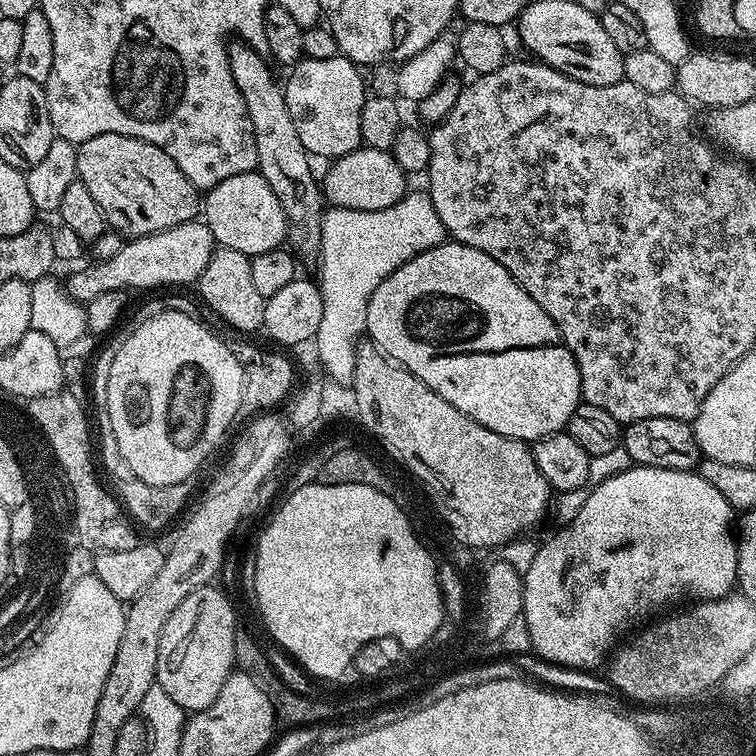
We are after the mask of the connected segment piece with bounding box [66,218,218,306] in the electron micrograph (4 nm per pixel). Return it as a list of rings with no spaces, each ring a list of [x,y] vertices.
[[[203,219],[187,220],[149,236],[129,239],[114,258],[96,260],[89,268],[78,269],[66,280],[66,287],[73,299],[86,306],[98,298],[98,294],[107,292],[121,292],[128,288],[164,288],[167,284],[195,285],[217,247],[214,234],[210,234],[210,226]]]

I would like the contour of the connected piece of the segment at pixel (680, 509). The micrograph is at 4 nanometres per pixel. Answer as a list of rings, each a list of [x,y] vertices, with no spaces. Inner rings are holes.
[[[633,466],[624,473],[614,474],[606,478],[600,485],[592,488],[590,498],[578,511],[577,517],[563,525],[548,541],[541,543],[534,555],[534,562],[522,573],[524,577],[524,610],[523,618],[529,626],[531,651],[552,664],[561,664],[564,668],[596,668],[609,659],[610,653],[617,647],[620,635],[631,626],[635,620],[680,600],[683,596],[693,596],[693,601],[717,600],[729,595],[737,587],[736,583],[736,545],[734,539],[734,509],[695,471],[679,472],[665,468],[641,468]]]

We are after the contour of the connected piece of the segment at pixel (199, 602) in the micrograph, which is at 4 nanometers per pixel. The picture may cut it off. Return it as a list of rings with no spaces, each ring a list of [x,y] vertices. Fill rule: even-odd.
[[[205,586],[186,594],[182,598],[182,606],[170,614],[166,626],[162,626],[162,642],[158,642],[158,670],[156,671],[157,685],[178,702],[185,713],[206,710],[218,698],[220,684],[223,684],[224,674],[228,671],[228,661],[231,660],[232,613],[229,612],[228,602],[219,587]]]

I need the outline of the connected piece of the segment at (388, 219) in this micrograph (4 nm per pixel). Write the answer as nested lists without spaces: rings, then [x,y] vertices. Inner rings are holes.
[[[409,191],[386,210],[346,210],[329,207],[320,234],[318,283],[324,313],[314,337],[316,356],[332,380],[351,385],[356,345],[366,332],[366,310],[374,290],[398,266],[445,243],[446,233],[427,191]]]

